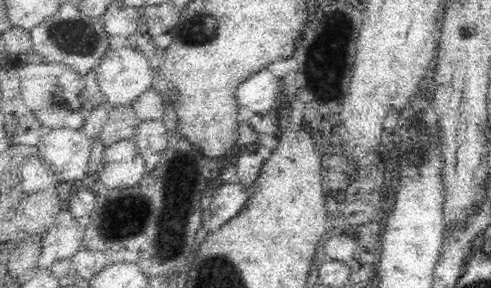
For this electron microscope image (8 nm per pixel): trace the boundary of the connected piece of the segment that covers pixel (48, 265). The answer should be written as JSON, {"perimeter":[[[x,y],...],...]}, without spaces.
{"perimeter":[[[64,207],[56,215],[52,227],[45,233],[38,268],[52,269],[55,261],[73,257],[82,248],[83,234],[88,221],[89,217],[75,219]]]}

